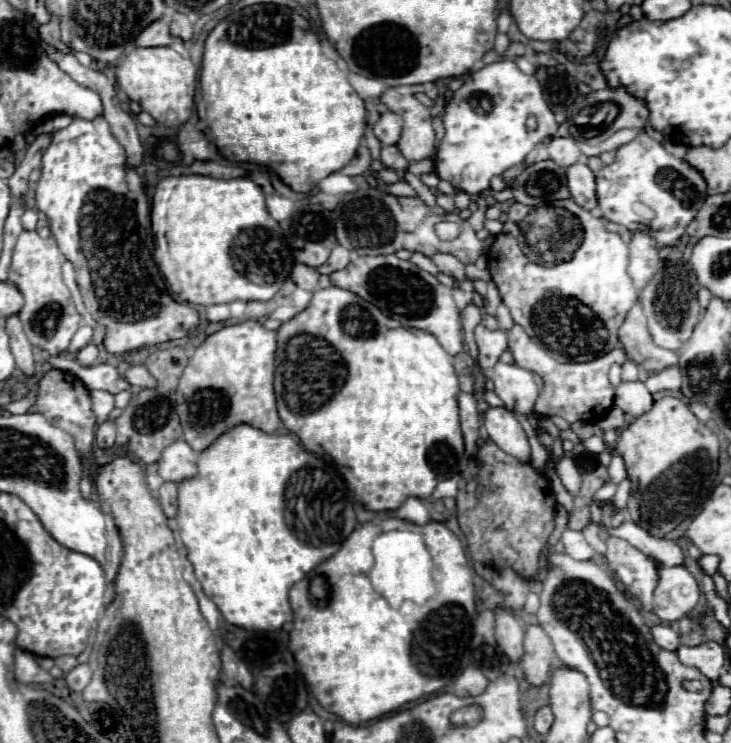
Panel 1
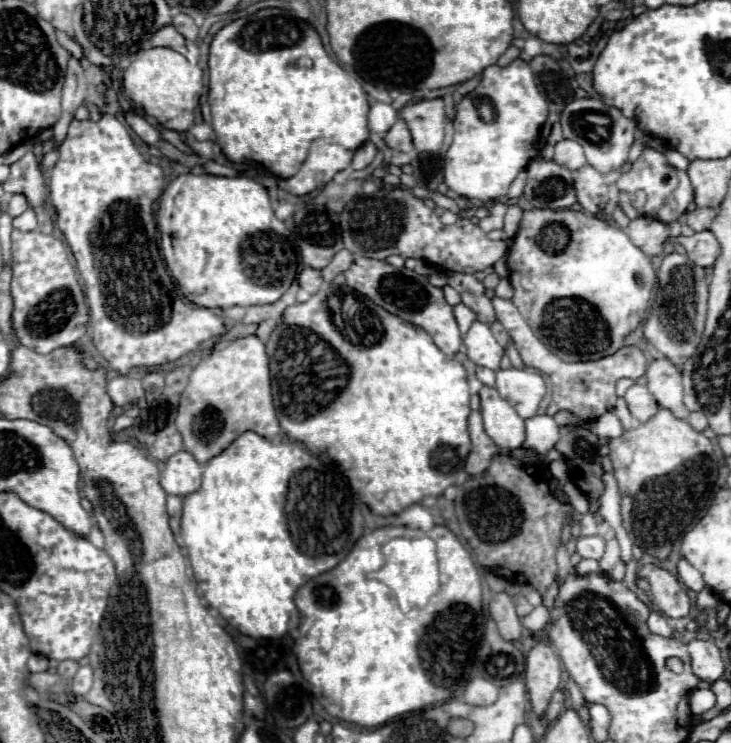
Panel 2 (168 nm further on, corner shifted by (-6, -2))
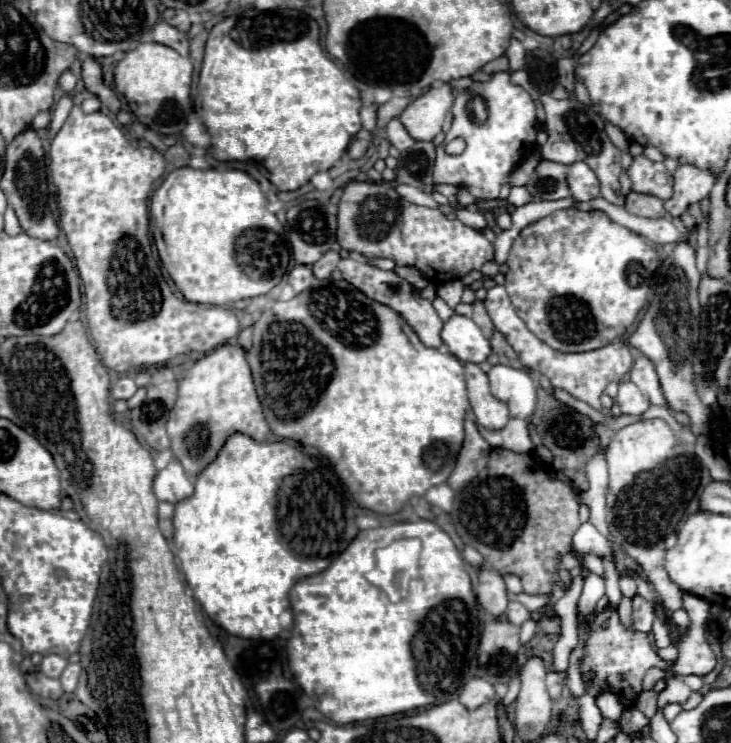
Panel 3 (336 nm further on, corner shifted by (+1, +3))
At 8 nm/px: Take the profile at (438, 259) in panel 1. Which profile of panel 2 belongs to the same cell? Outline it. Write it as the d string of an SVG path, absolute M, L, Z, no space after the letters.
M452 273L452 275L448 275L448 285L458 291L458 295L462 297L462 303L476 313L478 321L482 321L486 325L492 325L496 321L494 311L492 311L492 303L484 295L484 287L474 275Z

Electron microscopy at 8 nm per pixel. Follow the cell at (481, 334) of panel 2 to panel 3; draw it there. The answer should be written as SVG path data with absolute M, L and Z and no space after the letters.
M455 314L445 322L441 338L447 344L449 352L463 362L481 364L491 354L491 346L483 330L471 318L461 314Z

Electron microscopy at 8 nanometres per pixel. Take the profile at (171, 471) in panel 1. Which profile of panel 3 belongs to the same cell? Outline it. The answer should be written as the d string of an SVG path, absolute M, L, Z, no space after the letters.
M171 458L171 462L155 476L153 490L159 500L175 504L193 494L193 482L187 478L181 462L177 462L177 458Z

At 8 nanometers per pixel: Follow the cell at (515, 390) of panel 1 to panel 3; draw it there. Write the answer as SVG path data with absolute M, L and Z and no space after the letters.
M497 364L489 370L491 392L509 406L511 416L531 418L537 402L537 382L523 370Z

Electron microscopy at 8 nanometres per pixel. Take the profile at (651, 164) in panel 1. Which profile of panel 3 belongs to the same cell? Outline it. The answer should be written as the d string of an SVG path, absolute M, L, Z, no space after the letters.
M645 154L633 158L627 176L631 178L633 192L645 192L661 200L673 196L673 174L661 162L651 162Z

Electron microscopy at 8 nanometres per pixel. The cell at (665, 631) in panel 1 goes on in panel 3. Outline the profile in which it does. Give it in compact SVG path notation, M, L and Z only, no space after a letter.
M635 596L633 598L633 628L639 632L651 632L653 620L655 620L653 606L645 598Z

